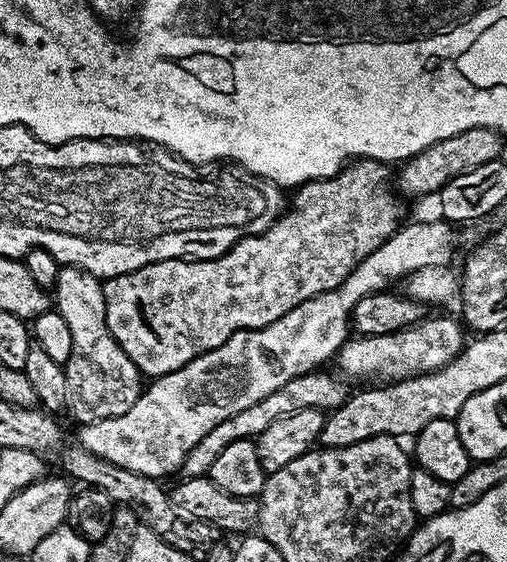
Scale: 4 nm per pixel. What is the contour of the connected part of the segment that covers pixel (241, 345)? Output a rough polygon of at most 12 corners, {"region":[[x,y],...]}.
{"region":[[451,224],[399,226],[304,301],[81,428],[158,481],[220,421],[323,366],[356,301],[451,261]]}

